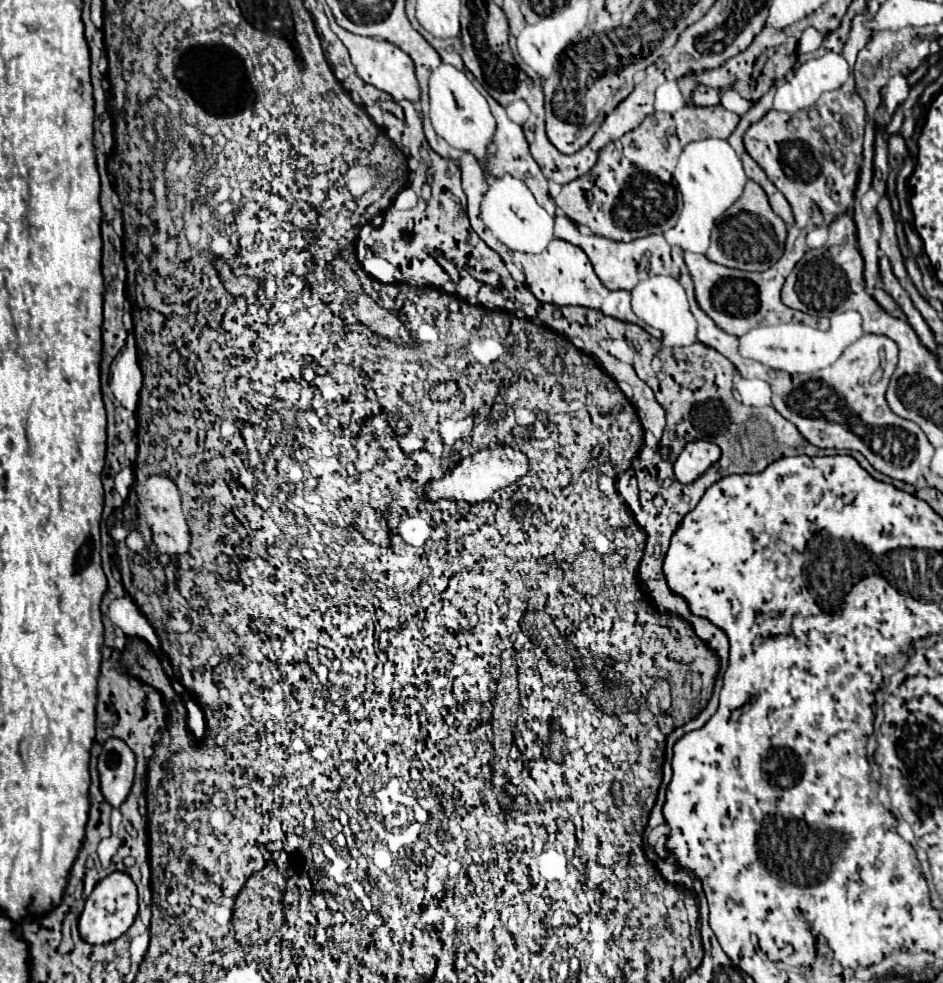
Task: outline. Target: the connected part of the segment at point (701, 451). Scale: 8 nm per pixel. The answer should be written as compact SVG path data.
M690 442L674 464L674 476L682 484L690 484L700 478L716 460L720 458L720 448L712 442Z

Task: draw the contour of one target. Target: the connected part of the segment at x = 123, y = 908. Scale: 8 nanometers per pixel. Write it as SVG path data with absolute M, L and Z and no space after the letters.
M112 872L106 878L102 878L88 896L78 920L78 930L80 936L90 944L108 944L120 938L132 926L136 914L138 914L136 884L126 872Z

